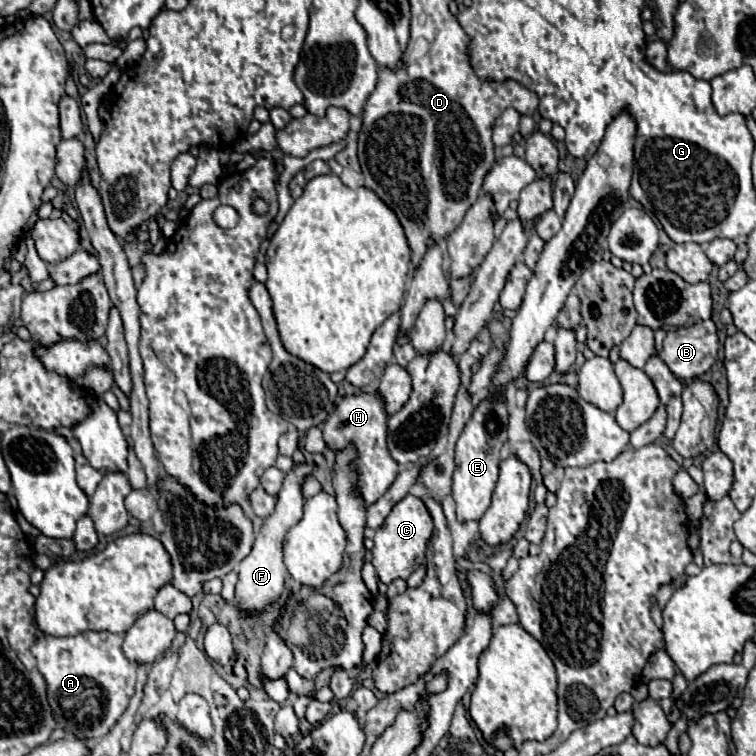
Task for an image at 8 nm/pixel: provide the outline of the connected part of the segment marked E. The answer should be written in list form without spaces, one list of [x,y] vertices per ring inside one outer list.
[[[484,398],[480,406],[474,410],[470,422],[466,424],[458,444],[456,444],[456,470],[452,482],[452,496],[456,500],[456,518],[458,522],[480,520],[492,502],[492,492],[498,480],[498,464],[500,464],[500,448],[506,442],[506,426],[508,426],[508,410],[504,400],[492,402]]]

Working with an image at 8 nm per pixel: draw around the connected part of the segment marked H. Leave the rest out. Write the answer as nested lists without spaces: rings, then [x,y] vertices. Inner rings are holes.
[[[378,394],[346,396],[328,416],[322,428],[324,440],[328,448],[334,452],[338,450],[338,446],[346,446],[348,438],[354,438],[354,444],[358,448],[358,470],[360,470],[358,484],[366,504],[374,504],[376,500],[380,500],[398,476],[398,464],[392,460],[386,446],[386,418],[388,414],[384,412],[384,404],[378,398]]]

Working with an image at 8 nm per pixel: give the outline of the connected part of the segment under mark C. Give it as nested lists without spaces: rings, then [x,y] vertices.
[[[404,496],[388,514],[384,524],[376,530],[374,548],[372,548],[372,564],[378,572],[378,578],[384,584],[390,584],[396,578],[408,578],[422,562],[426,554],[426,544],[432,536],[432,516],[424,502],[416,496]]]

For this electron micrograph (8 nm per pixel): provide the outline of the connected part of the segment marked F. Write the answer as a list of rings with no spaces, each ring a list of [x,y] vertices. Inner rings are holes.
[[[302,462],[294,464],[292,470],[284,478],[284,486],[280,494],[276,496],[276,508],[274,512],[264,520],[260,532],[256,534],[256,542],[252,546],[252,552],[242,560],[240,570],[238,570],[238,584],[236,584],[236,602],[242,610],[252,612],[252,610],[262,610],[274,600],[284,590],[284,578],[288,574],[286,564],[282,560],[282,540],[288,528],[296,526],[302,520],[302,504],[304,504],[304,494],[302,494],[302,484],[314,476],[314,462]]]

